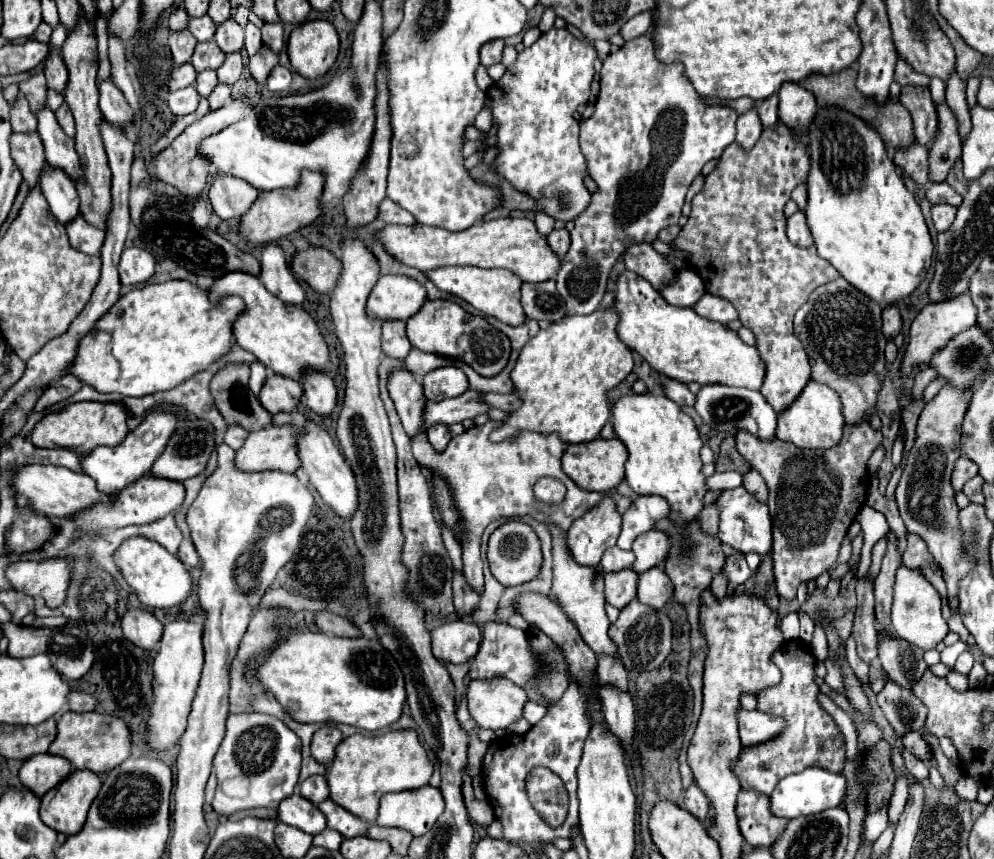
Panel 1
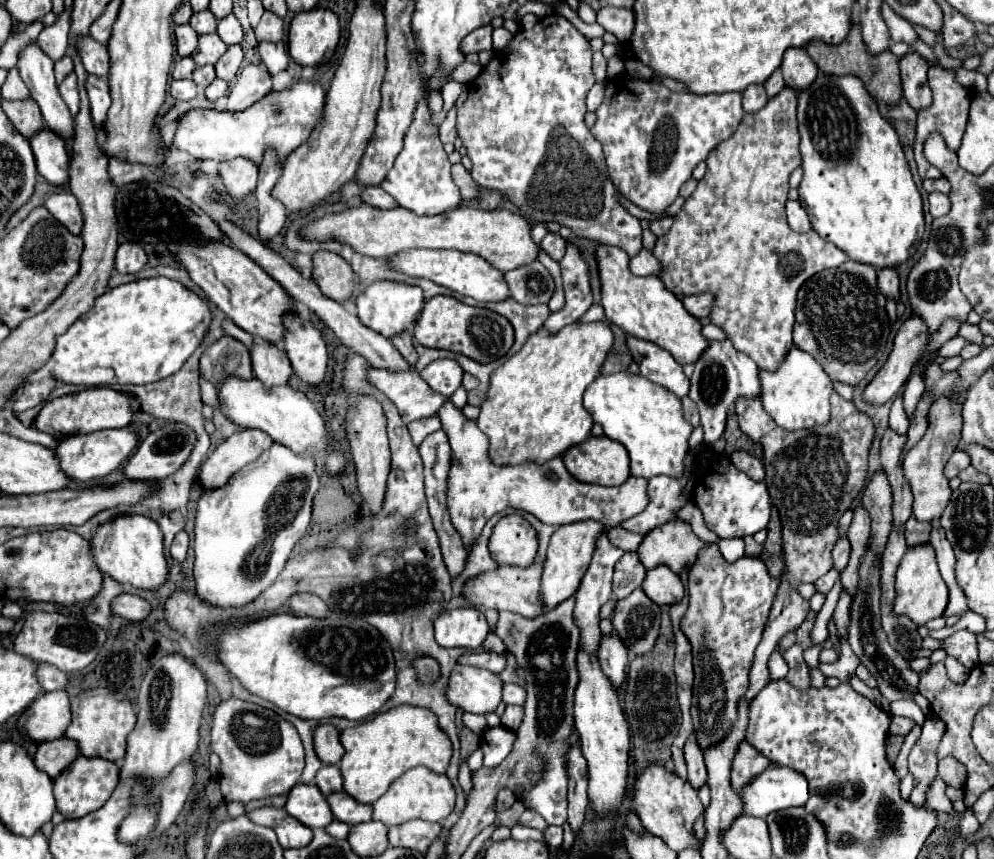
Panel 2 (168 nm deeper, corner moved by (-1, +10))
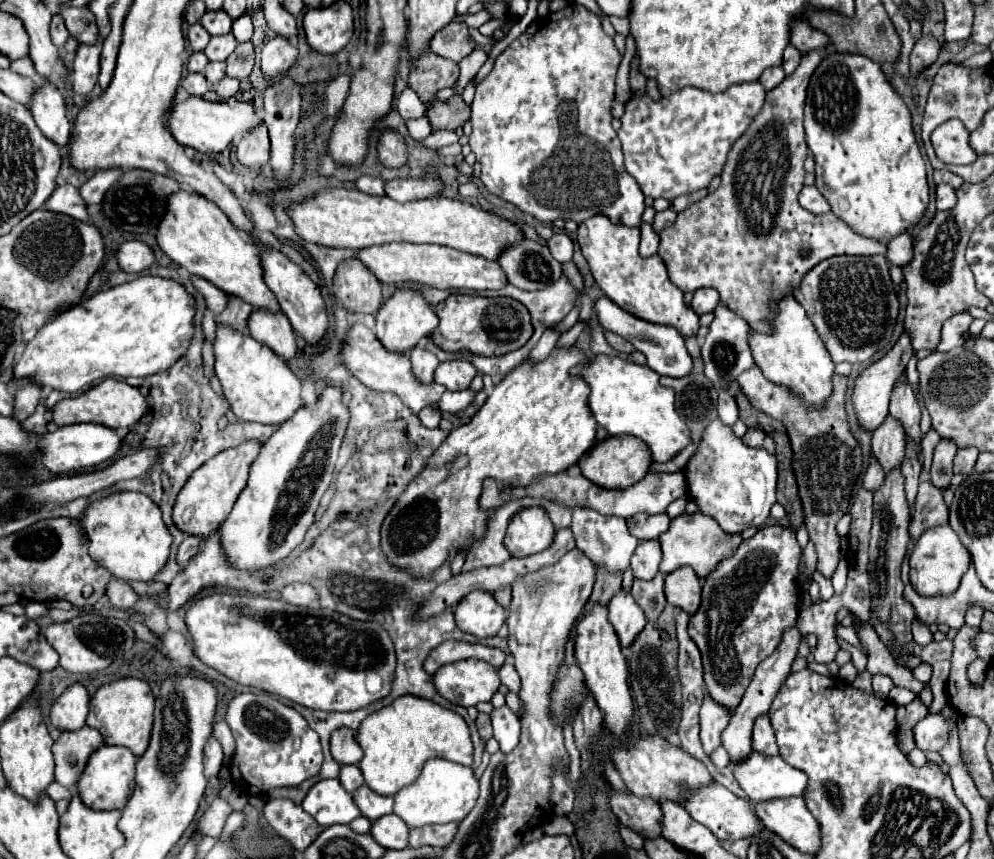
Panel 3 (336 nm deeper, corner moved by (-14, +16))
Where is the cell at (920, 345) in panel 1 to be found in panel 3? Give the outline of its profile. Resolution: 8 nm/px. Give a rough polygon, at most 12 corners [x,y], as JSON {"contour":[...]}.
{"contour":[[910,336],[864,368],[852,390],[858,426],[876,430],[914,350]]}

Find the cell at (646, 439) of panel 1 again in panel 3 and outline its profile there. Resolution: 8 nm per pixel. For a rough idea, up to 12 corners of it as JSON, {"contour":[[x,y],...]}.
{"contour":[[598,354],[574,368],[610,436],[632,434],[654,462],[690,444],[674,390],[648,366]]}

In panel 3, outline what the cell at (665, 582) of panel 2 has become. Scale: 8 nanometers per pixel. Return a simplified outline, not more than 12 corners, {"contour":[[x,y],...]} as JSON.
{"contour":[[690,566],[666,574],[666,600],[690,616],[702,584]]}

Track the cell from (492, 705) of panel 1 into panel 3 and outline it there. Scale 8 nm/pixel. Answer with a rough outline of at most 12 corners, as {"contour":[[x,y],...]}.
{"contour":[[470,658],[438,668],[444,700],[468,708],[488,702],[500,678]]}

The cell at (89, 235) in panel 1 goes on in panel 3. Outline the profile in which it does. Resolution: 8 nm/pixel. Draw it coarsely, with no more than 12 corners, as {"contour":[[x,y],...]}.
{"contour":[[70,184],[58,186],[46,208],[88,220],[86,202]]}

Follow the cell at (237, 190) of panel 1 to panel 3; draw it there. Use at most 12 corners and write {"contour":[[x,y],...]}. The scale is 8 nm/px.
{"contour":[[266,124],[238,142],[244,166],[268,164],[270,140]]}

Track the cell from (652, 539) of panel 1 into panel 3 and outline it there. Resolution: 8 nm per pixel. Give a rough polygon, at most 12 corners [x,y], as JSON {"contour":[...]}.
{"contour":[[682,514],[660,536],[660,572],[706,578],[742,544],[710,516]]}

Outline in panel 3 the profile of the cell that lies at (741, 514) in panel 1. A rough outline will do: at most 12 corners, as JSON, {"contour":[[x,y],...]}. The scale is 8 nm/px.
{"contour":[[718,418],[684,468],[688,496],[730,534],[766,524],[776,456]]}

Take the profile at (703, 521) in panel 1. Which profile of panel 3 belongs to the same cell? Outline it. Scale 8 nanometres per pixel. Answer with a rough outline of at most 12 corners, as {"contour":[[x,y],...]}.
{"contour":[[766,524],[704,580],[688,632],[740,704],[796,624],[800,552]]}

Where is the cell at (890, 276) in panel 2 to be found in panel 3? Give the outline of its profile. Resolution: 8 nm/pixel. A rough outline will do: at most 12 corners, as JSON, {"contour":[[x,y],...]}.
{"contour":[[910,232],[888,242],[888,262],[904,266],[913,258]]}

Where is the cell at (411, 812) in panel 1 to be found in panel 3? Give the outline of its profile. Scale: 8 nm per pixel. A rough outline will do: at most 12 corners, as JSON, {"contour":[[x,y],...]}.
{"contour":[[432,758],[394,796],[410,828],[460,822],[478,800],[472,768]]}

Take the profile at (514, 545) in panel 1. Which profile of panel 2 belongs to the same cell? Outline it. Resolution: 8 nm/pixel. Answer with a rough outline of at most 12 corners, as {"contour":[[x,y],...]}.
{"contour":[[503,516],[489,538],[499,566],[531,566],[537,532]]}

